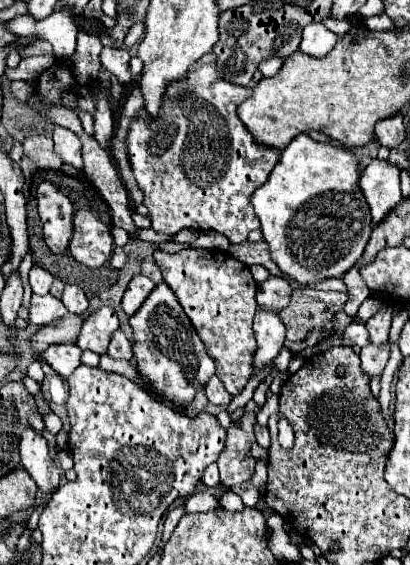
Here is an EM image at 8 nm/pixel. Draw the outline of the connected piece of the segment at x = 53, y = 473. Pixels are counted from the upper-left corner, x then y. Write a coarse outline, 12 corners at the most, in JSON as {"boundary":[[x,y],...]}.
{"boundary":[[21,435],[23,469],[43,493],[59,487],[61,469],[53,463],[43,435]]}

